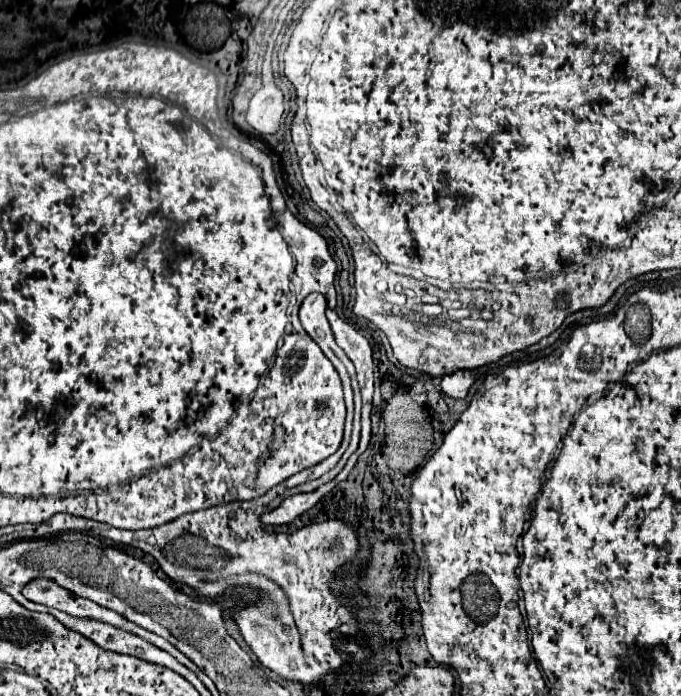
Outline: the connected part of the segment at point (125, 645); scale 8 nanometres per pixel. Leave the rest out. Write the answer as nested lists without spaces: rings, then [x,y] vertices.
[[[54,612],[54,616],[60,622],[64,622],[68,628],[92,638],[104,650],[130,654],[130,656],[140,656],[144,660],[152,660],[154,664],[164,664],[166,666],[168,652],[160,650],[158,646],[146,642],[144,638],[140,638],[132,632],[128,634],[126,630],[122,630],[118,626],[112,626],[108,622],[94,620],[94,618],[78,618],[78,616],[70,616],[66,612]]]

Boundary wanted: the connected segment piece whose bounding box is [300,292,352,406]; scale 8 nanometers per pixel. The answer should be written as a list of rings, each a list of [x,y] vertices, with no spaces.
[[[310,294],[304,298],[302,306],[300,306],[300,322],[304,326],[304,330],[310,334],[310,338],[322,348],[322,352],[326,354],[326,358],[334,364],[334,368],[338,370],[340,378],[342,378],[342,386],[344,386],[344,398],[346,398],[346,406],[352,404],[352,386],[350,386],[350,376],[346,372],[346,366],[340,362],[340,358],[330,350],[330,346],[334,346],[332,340],[332,330],[330,324],[324,316],[326,312],[326,298],[322,294]]]

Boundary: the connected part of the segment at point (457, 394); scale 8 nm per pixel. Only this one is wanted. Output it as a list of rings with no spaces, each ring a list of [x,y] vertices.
[[[456,370],[454,374],[448,374],[442,378],[442,392],[448,394],[450,398],[464,398],[470,390],[470,386],[476,380],[476,372],[470,370]]]

